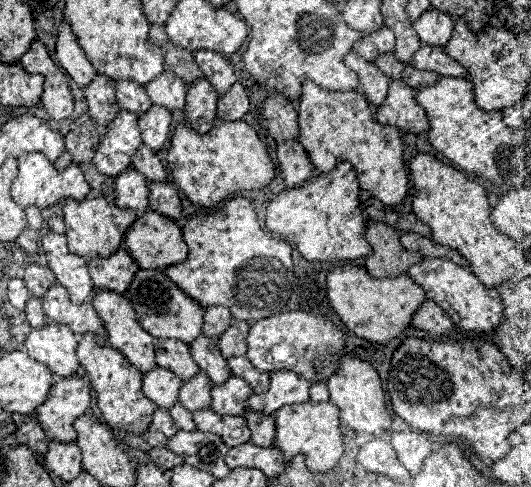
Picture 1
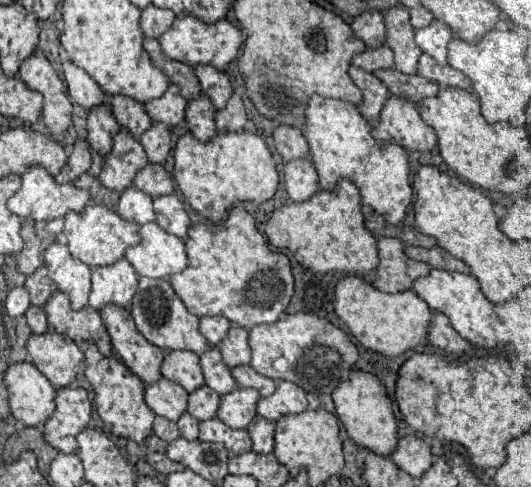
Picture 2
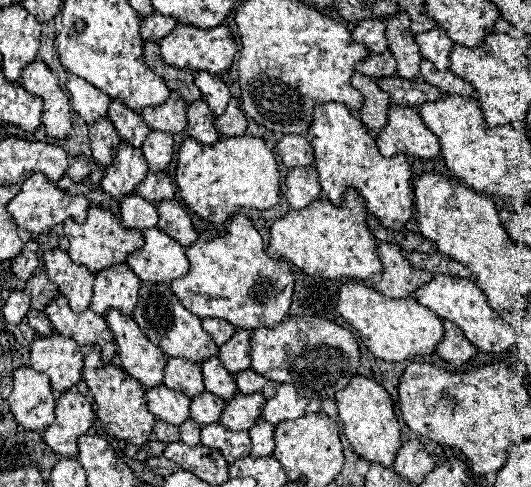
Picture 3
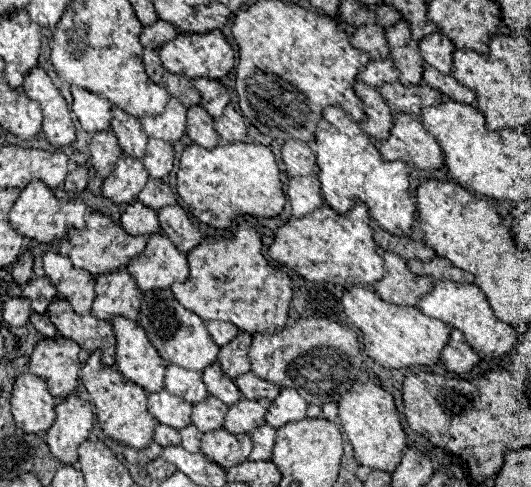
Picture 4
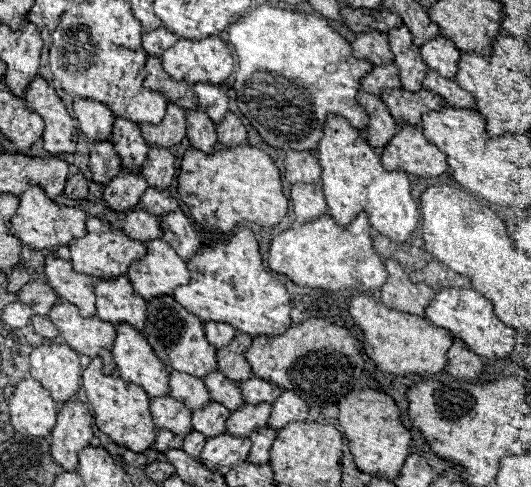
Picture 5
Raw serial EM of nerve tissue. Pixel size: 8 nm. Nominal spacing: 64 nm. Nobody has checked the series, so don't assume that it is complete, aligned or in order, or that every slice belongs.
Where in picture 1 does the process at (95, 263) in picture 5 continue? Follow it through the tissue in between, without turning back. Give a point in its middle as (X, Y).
(95, 228)

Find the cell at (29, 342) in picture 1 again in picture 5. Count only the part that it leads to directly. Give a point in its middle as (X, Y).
(55, 366)

